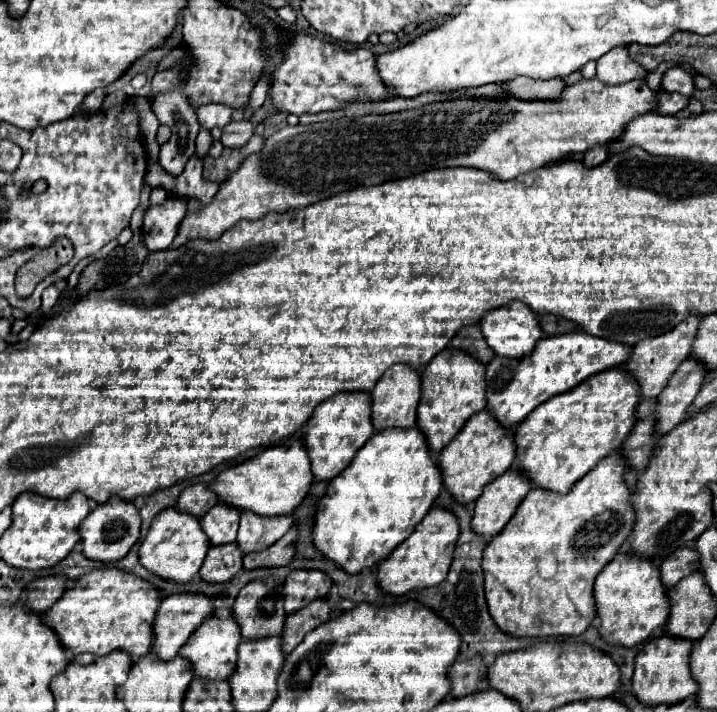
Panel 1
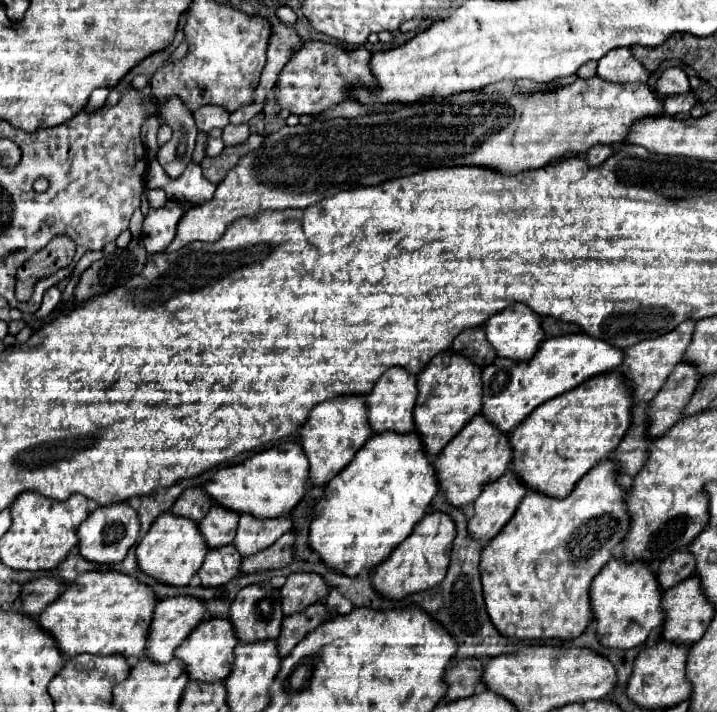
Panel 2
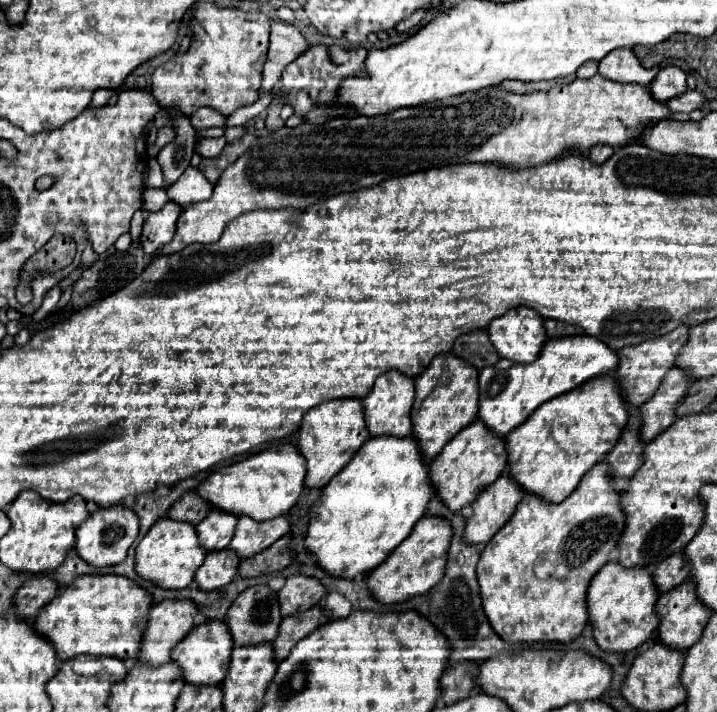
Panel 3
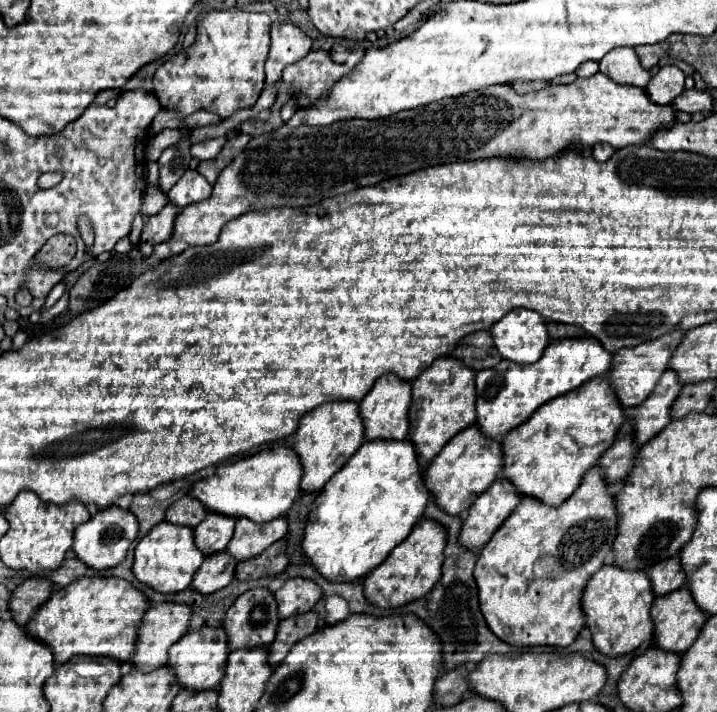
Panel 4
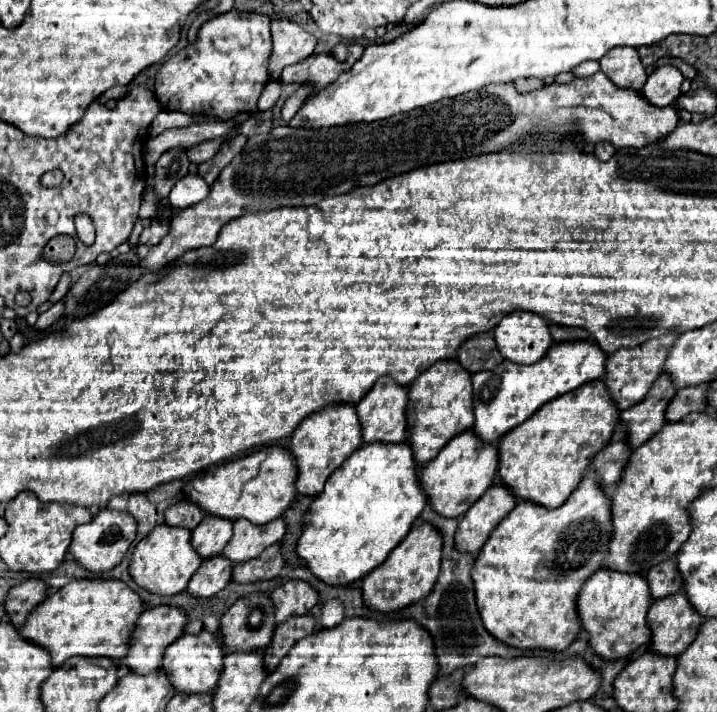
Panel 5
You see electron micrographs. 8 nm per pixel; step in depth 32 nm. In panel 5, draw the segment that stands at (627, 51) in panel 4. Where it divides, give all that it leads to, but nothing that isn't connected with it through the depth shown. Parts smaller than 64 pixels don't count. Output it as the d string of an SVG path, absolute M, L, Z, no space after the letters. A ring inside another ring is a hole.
M614 48L612 52L604 54L599 63L600 70L622 88L642 88L648 80L648 74L634 48Z

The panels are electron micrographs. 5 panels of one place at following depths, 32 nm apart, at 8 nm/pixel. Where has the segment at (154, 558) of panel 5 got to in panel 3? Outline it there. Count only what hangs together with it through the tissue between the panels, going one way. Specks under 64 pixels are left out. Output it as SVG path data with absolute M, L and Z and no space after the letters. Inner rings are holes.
M164 516L148 530L148 534L136 546L136 572L142 578L156 582L160 588L186 588L194 580L196 570L202 566L204 556L206 550L198 540L196 526Z

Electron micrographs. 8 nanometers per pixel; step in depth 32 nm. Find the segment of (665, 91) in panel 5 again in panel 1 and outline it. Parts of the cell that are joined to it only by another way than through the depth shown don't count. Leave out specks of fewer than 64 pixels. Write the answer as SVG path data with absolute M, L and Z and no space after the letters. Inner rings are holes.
M670 68L664 74L664 80L660 88L668 88L668 92L680 92L682 96L692 96L696 86L694 86L694 74L682 68Z

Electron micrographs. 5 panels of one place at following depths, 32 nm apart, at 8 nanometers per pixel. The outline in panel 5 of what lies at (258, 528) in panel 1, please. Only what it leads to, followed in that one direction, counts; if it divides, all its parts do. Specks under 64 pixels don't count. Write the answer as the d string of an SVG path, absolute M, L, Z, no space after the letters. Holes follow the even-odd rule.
M244 518L234 520L234 534L222 554L234 562L252 560L260 556L262 550L282 540L284 532L286 532L284 518L276 518L268 524L252 524Z

